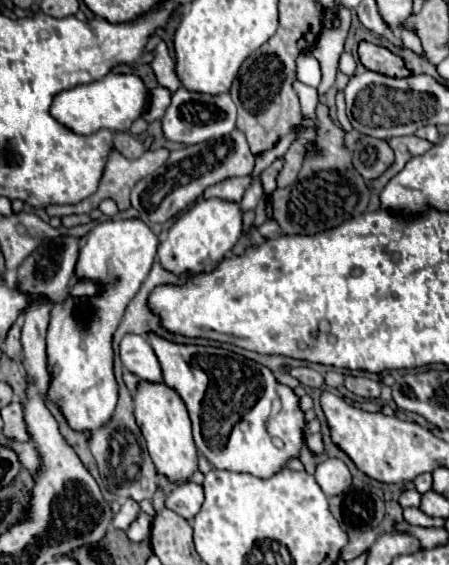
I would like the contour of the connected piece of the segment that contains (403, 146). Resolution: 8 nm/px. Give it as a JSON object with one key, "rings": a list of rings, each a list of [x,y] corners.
{"rings":[[[418,136],[390,138],[388,144],[390,144],[390,148],[392,148],[394,154],[396,154],[396,162],[394,162],[394,166],[392,166],[392,170],[388,170],[390,174],[400,172],[400,170],[406,166],[406,162],[408,162],[410,158],[420,156],[420,154],[424,154],[424,152],[428,152],[428,150],[432,148],[432,144],[428,144],[426,140],[422,140],[422,138],[418,138]]]}

